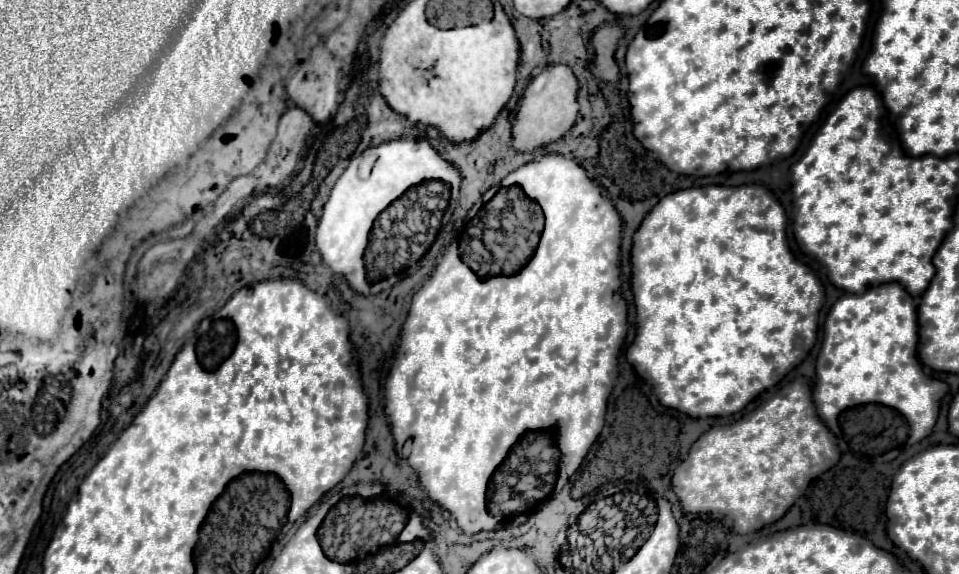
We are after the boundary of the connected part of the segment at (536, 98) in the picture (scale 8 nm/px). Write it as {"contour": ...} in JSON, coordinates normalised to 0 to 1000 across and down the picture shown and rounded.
{"contour":[[[579,111],[566,118],[547,153],[539,206],[535,216],[535,258],[539,265],[556,265],[575,247],[587,240],[587,233],[600,216],[602,206],[602,139],[593,115]]]}

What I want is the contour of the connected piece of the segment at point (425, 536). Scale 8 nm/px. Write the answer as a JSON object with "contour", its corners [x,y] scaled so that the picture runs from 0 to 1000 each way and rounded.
{"contour":[[[430,894],[428,902],[416,930],[415,946],[426,946],[434,939],[440,939],[446,943],[448,936],[447,923],[443,920],[440,899],[436,894]]]}

